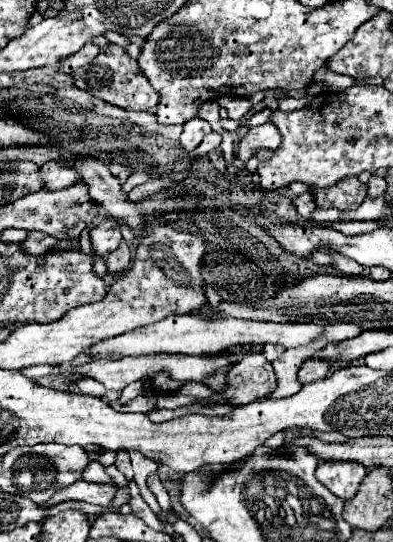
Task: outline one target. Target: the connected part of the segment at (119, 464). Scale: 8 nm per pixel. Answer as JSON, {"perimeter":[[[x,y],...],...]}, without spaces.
{"perimeter":[[[121,450],[117,453],[115,465],[125,476],[132,475],[132,480],[134,479],[128,451]]]}

